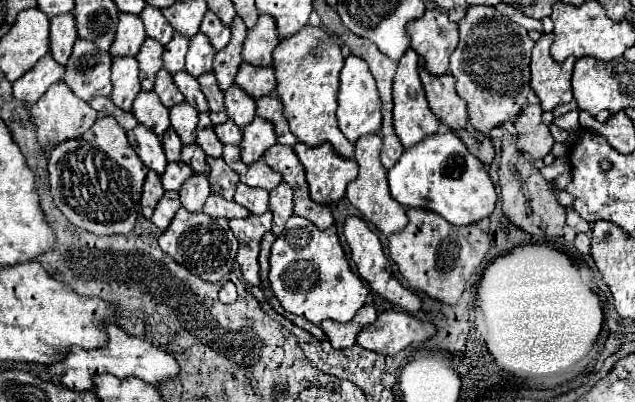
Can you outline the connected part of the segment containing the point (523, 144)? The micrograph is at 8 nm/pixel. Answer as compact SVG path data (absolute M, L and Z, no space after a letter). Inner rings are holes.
M539 103L527 105L515 121L515 127L519 131L517 147L521 153L529 153L533 159L543 159L555 143L549 127L541 121L541 113L543 111Z

